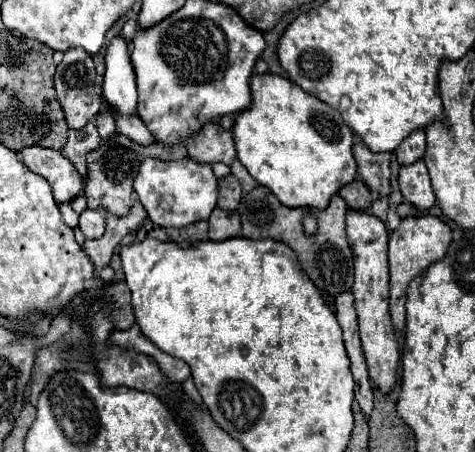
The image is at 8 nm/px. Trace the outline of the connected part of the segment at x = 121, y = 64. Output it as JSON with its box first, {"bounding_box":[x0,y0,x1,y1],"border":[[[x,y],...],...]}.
{"bounding_box":[103,37,137,115],"border":[[[115,37],[107,47],[105,55],[105,81],[103,81],[103,99],[111,105],[119,115],[137,115],[137,87],[135,87],[135,71],[129,59],[129,47],[123,37]]]}

